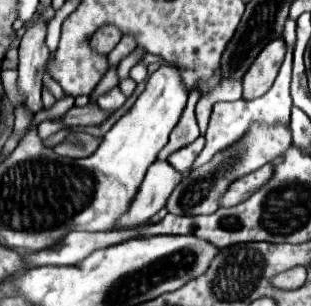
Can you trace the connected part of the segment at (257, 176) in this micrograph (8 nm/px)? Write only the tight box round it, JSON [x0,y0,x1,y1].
[221,163,273,207]

